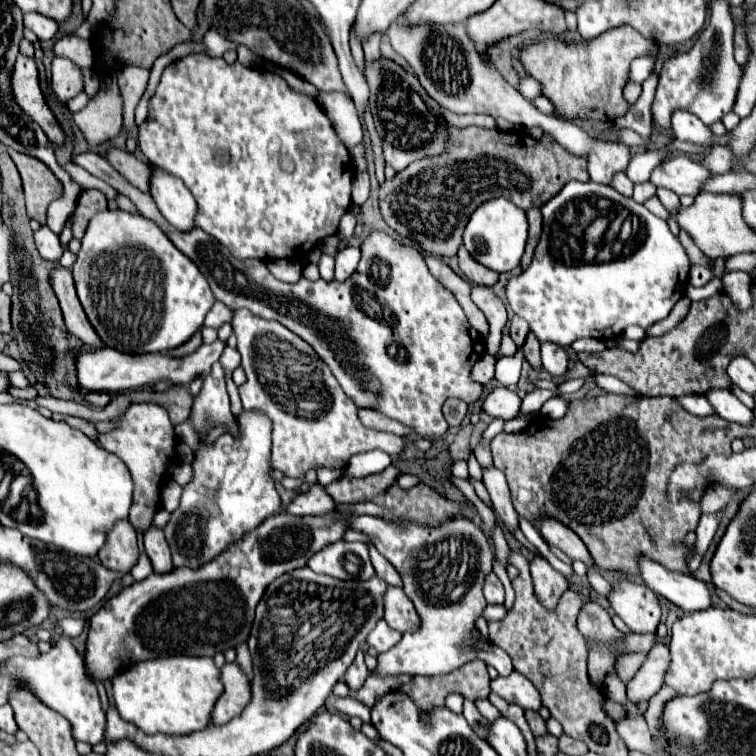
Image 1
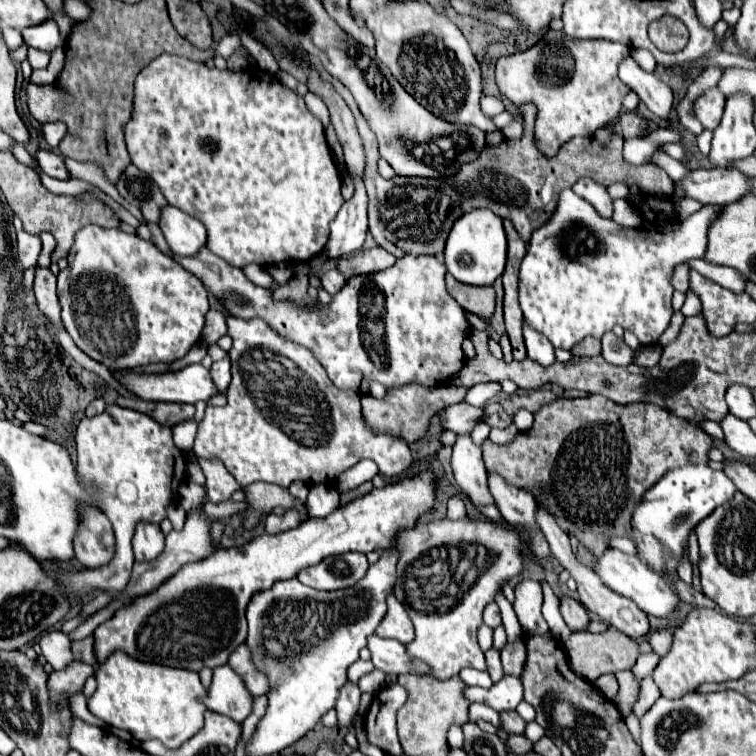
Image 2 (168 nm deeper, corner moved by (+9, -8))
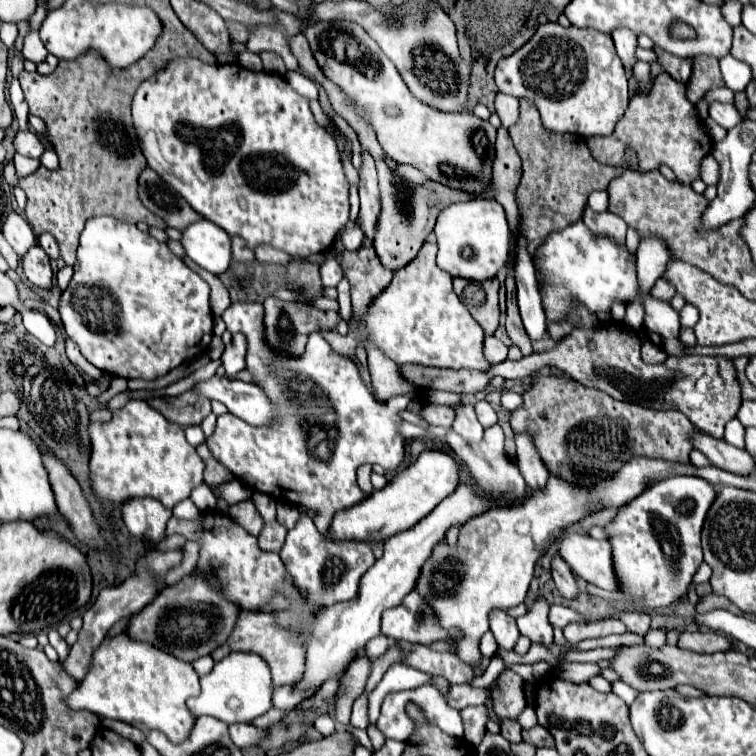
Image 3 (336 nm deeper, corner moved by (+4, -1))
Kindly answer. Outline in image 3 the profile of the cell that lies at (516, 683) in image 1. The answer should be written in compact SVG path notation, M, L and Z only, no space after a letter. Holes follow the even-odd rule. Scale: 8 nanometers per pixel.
M456 684L450 688L446 702L456 710L462 710L462 708L474 706L474 704L486 704L486 700L490 700L490 694L494 690L496 690L496 684L492 684L488 688L474 688L470 684Z

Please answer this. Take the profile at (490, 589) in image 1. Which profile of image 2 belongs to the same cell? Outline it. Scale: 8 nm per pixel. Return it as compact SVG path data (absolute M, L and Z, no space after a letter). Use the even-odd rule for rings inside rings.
M491 603L489 607L485 607L485 611L483 611L483 621L485 621L485 625L491 627L491 629L497 629L497 627L501 625L501 613L499 613L497 603Z

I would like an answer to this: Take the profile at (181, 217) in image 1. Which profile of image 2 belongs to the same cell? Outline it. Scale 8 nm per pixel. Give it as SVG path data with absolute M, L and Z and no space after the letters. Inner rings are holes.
M163 207L159 223L171 251L181 257L195 257L207 245L207 229L203 223L177 211L177 207Z

